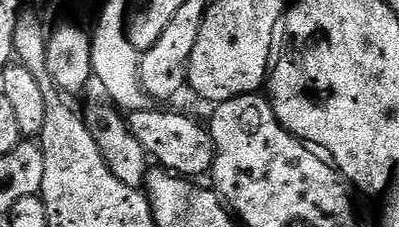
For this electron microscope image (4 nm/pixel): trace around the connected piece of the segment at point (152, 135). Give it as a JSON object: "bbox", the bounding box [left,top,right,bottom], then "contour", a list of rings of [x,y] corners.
{"bbox":[127,107,213,179],"contour":[[[150,107],[143,111],[128,114],[127,124],[130,133],[139,139],[145,152],[160,168],[167,169],[186,179],[198,179],[210,172],[213,167],[213,140],[208,128],[181,113],[164,113],[161,109]]]}

